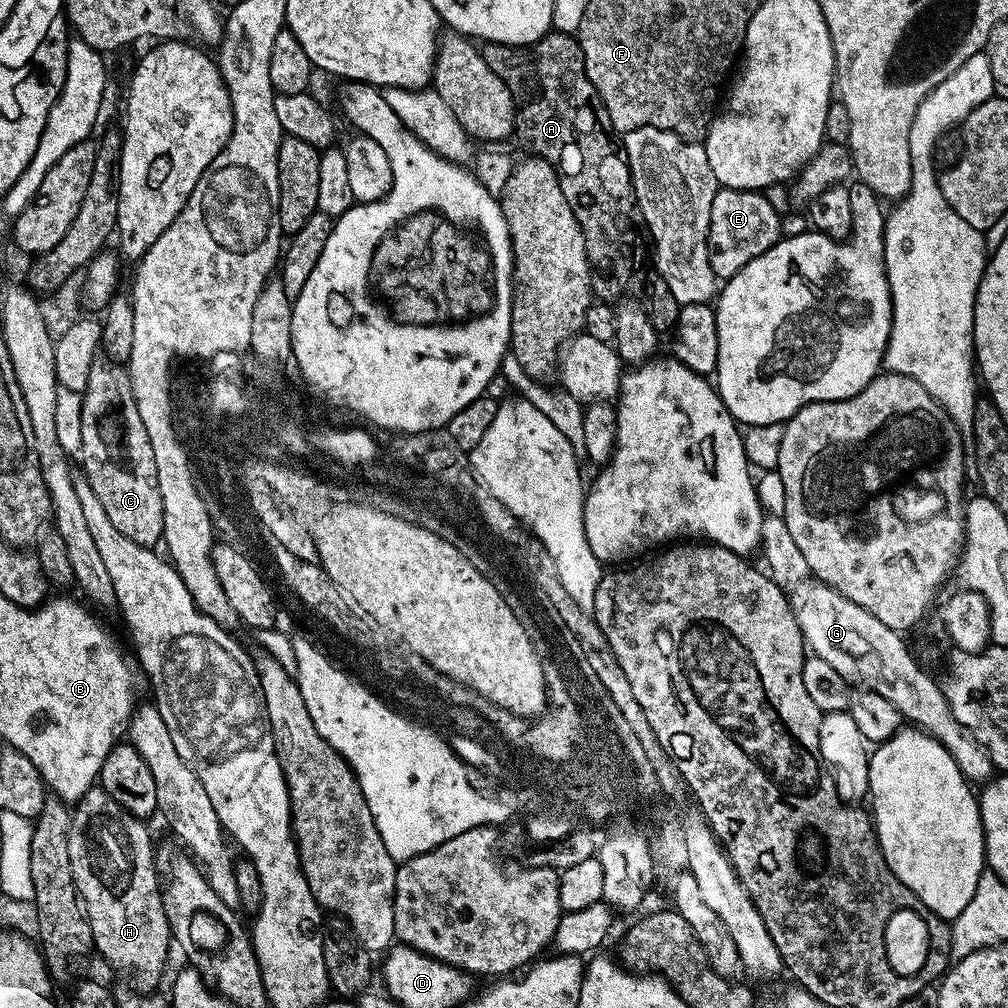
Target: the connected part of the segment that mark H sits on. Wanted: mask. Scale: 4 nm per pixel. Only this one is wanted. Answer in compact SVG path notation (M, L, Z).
M94 786L73 807L67 846L76 892L89 922L93 949L116 970L130 970L133 988L139 995L153 995L162 980L170 946L171 928L166 918L163 891L155 865L154 844L143 819L129 814L124 807L110 798L107 791Z

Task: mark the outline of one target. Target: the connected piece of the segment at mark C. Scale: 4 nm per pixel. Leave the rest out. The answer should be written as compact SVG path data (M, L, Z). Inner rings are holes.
M107 358L93 363L83 399L82 442L78 453L78 460L84 463L83 479L88 480L94 494L98 494L98 502L102 502L110 522L114 522L114 530L126 534L130 542L138 542L144 548L159 545L164 534L164 511L162 494L158 490L158 470L154 462L154 449L150 447L150 434L146 434L146 426L142 426L127 371Z

